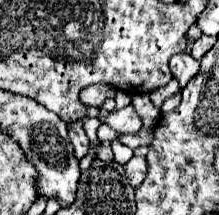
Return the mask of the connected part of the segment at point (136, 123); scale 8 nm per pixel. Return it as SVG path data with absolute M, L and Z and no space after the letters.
M129 104L121 110L113 110L107 114L105 122L113 128L113 130L119 130L121 134L133 134L133 132L139 132L139 128L143 126L141 124L141 118L137 116L135 108Z

